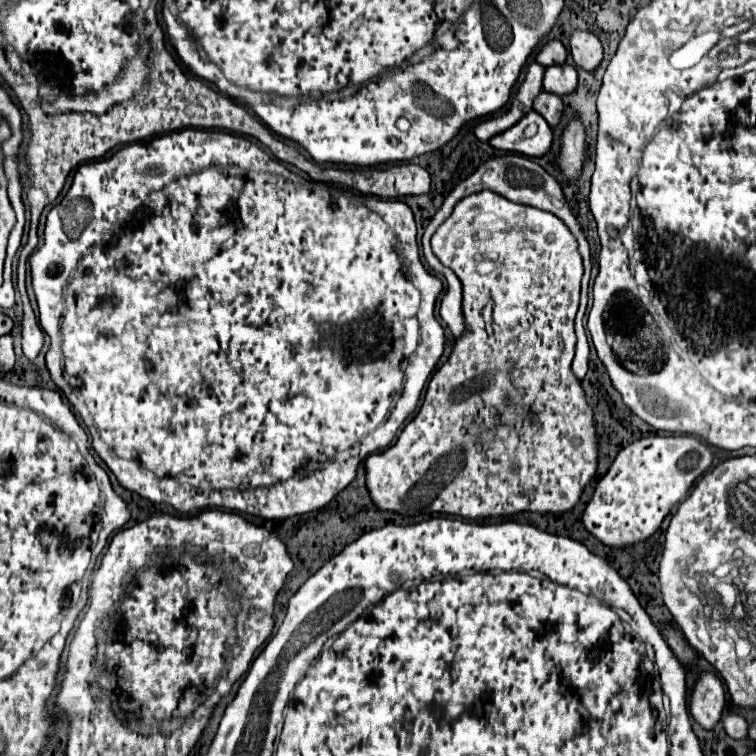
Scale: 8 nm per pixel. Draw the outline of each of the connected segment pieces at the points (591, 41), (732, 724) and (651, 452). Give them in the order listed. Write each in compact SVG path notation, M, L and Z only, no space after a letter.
M576 30L572 34L570 52L572 52L576 66L580 66L586 72L594 72L604 58L604 50L602 50L602 44L598 44L598 38L582 30Z
M730 714L730 716L726 716L726 718L722 720L722 724L724 724L724 730L726 730L726 734L728 734L730 738L734 738L734 740L744 740L744 738L748 738L748 722L746 722L742 716Z
M696 436L640 438L622 448L606 476L600 478L582 514L582 524L594 538L610 548L622 550L646 542L658 532L670 510L686 498L696 478L702 476L710 464L710 448Z

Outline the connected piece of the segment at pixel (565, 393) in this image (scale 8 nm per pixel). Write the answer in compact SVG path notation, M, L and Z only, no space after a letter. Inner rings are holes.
M486 190L470 194L456 204L452 216L432 236L432 250L462 282L464 332L456 338L446 364L432 376L422 408L414 420L404 426L394 444L366 458L366 488L370 500L376 508L402 516L416 516L418 510L420 514L456 514L468 520L518 512L562 514L572 510L598 466L593 411L586 402L580 380L572 372L576 346L574 316L578 312L582 280L582 256L576 238L558 216L532 206L514 204ZM516 404L522 404L536 420L524 424L524 416L518 422L514 414ZM492 406L500 408L502 422L496 428L486 426L478 438L480 444L476 444L468 438L468 422L474 422L478 414L484 422L492 422Z

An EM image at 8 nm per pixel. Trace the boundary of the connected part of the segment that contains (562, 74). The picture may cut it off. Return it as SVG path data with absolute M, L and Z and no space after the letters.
M558 64L558 66L550 66L546 68L546 76L544 76L544 90L556 96L566 96L570 92L574 92L578 84L578 76L576 70L568 64Z

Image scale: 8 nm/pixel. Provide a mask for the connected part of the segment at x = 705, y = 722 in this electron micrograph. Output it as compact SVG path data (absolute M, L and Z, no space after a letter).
M704 672L694 686L690 714L704 730L712 730L722 718L724 702L724 688L720 686L720 680L714 674Z

